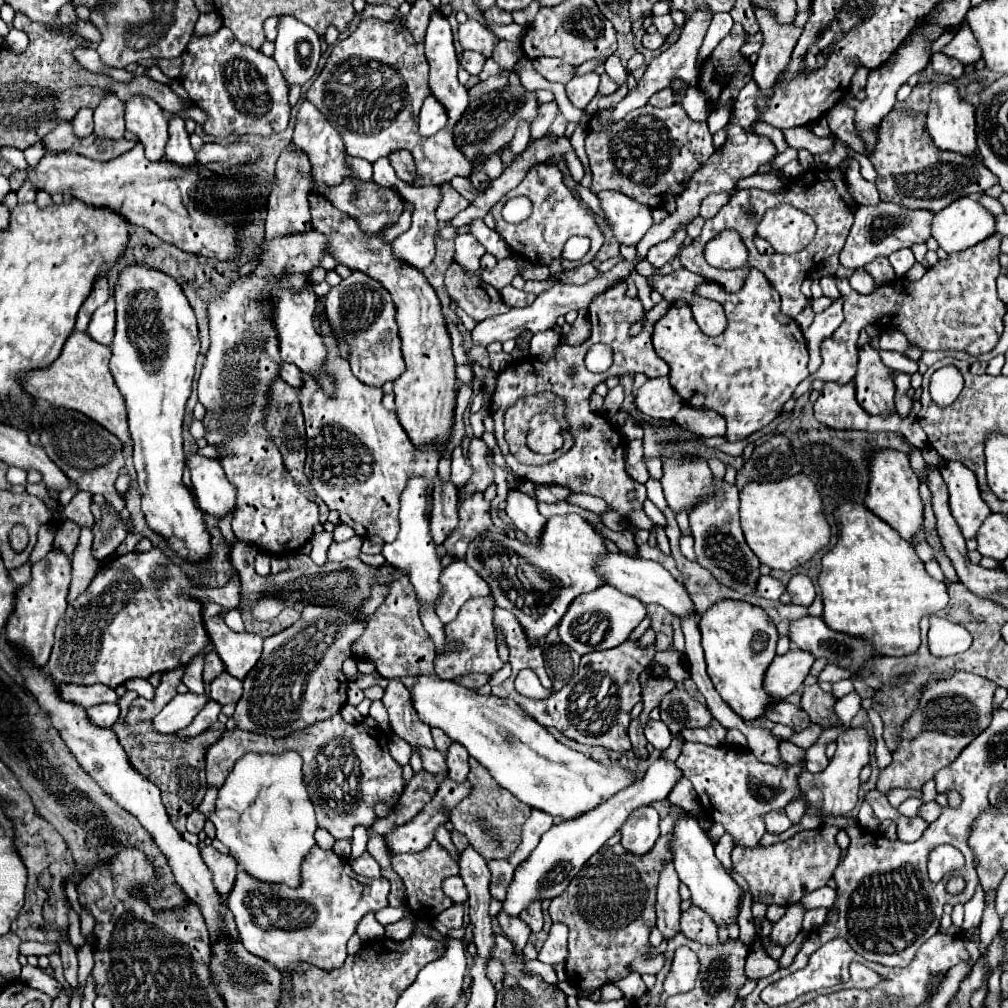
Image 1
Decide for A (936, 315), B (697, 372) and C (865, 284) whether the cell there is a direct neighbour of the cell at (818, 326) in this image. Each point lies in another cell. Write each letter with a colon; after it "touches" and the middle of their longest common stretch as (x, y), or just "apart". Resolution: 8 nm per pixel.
A: touches (829, 337)
B: touches (807, 352)
C: apart

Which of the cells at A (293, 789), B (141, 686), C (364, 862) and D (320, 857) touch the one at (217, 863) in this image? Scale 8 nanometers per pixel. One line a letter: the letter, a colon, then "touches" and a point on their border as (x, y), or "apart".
A: touches (235, 860)
B: apart
C: apart
D: touches (232, 885)

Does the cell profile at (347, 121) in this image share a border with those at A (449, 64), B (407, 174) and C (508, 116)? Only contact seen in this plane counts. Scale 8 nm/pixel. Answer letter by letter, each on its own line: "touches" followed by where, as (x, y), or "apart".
A: touches (429, 68)
B: touches (413, 160)
C: touches (460, 147)

